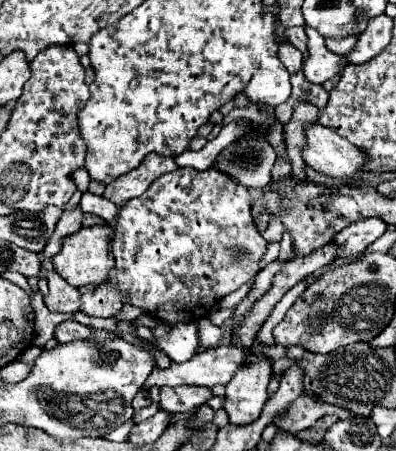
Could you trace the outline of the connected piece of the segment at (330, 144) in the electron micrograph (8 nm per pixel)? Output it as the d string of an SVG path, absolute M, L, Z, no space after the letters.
M314 124L306 128L306 136L308 148L302 152L302 156L310 168L334 180L350 182L358 172L362 172L362 166L366 166L366 154L362 154L334 130Z

